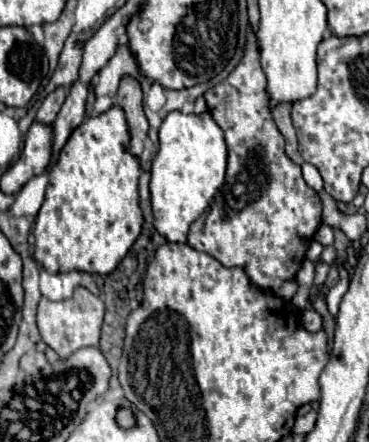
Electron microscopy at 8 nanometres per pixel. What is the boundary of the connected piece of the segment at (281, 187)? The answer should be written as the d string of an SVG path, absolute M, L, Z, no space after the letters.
M248 25L246 47L236 69L204 97L214 121L222 127L228 145L226 183L214 195L210 207L188 233L188 245L218 259L224 267L240 267L260 291L278 293L280 285L296 277L306 249L320 227L322 203L318 193L306 185L302 171L284 153L280 135L266 95L266 77L260 67L258 43Z

